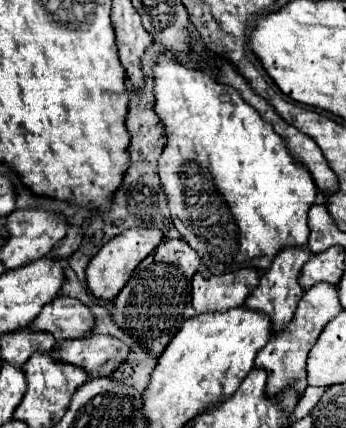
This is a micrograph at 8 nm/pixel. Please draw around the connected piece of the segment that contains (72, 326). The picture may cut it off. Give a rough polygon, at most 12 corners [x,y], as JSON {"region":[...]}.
{"region":[[57,296],[29,324],[57,342],[85,338],[95,316],[77,298]]}

